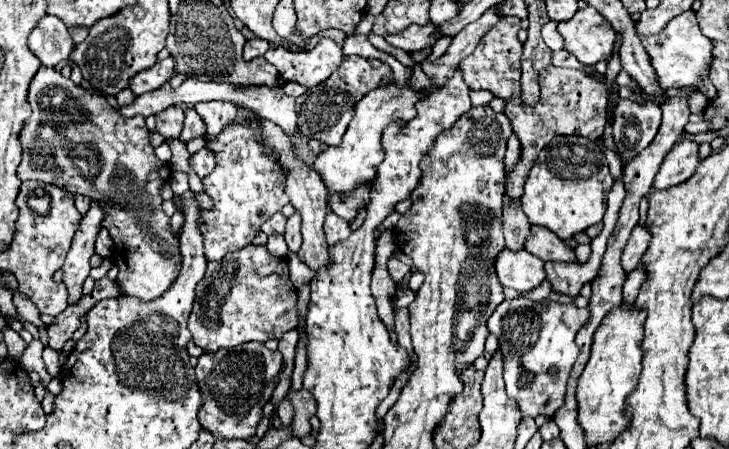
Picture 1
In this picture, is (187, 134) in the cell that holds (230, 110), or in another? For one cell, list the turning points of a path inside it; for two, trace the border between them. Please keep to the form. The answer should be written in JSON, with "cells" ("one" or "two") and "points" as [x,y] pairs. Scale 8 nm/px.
{"cells":"two","points":[[194,108],[197,111],[197,114],[201,116],[203,122],[205,122],[206,124],[206,134]]}

